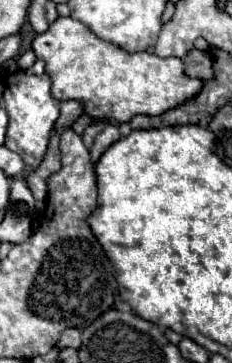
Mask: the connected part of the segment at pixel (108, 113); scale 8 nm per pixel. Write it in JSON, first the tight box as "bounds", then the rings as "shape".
{"bounds":[31,17,203,121],"shape":[[[57,17],[45,33],[35,35],[31,49],[45,61],[45,73],[51,77],[51,95],[57,101],[75,99],[89,117],[131,121],[133,115],[161,115],[193,97],[203,81],[183,73],[179,57],[157,57],[153,53],[125,53],[117,45],[95,37],[81,21]]]}

